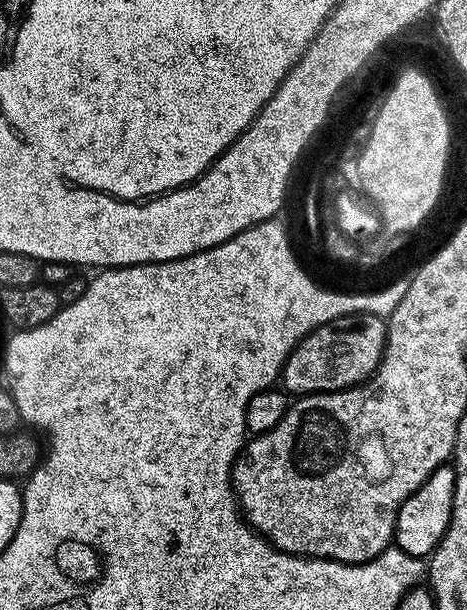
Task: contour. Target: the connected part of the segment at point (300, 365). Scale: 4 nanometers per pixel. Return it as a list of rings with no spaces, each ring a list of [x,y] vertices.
[[[355,313],[340,317],[331,323],[321,325],[306,335],[289,353],[283,370],[283,389],[289,395],[312,395],[315,393],[337,393],[341,389],[351,389],[368,381],[381,365],[385,353],[386,318],[376,317],[374,313]]]

